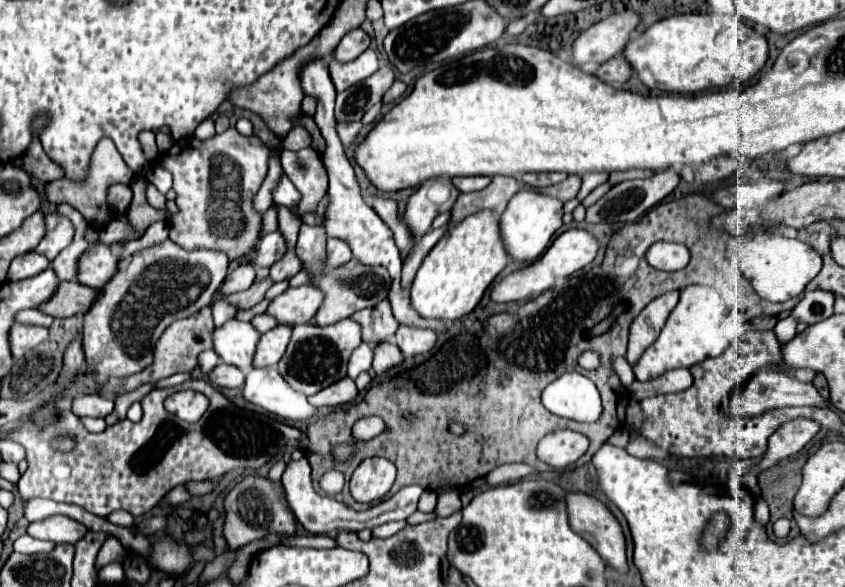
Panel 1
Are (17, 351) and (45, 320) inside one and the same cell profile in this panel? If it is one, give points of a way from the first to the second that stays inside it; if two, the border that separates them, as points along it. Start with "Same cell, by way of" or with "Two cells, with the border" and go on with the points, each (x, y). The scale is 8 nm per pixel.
Two cells, with the border (14, 322), (25, 325), (38, 325), (41, 327), (48, 328)

